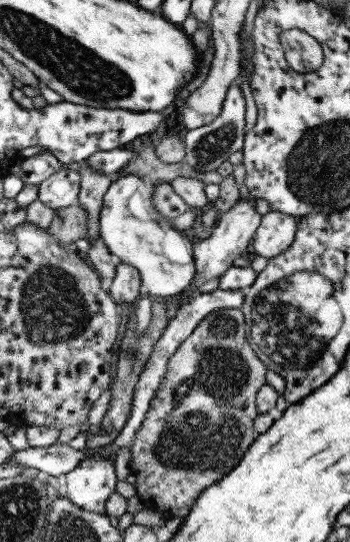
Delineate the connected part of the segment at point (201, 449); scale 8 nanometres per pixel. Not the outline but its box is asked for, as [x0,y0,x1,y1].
[132,308,266,519]

